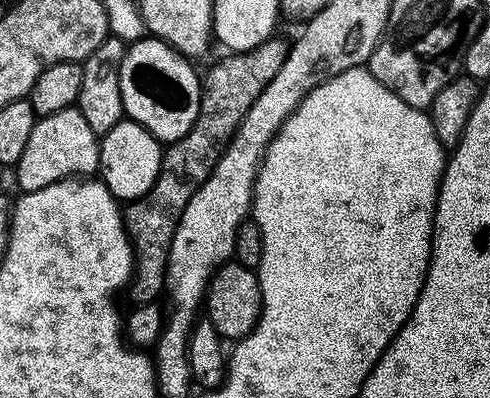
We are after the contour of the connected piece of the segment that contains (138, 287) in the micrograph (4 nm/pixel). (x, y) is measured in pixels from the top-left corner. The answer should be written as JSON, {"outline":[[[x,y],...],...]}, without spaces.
{"outline":[[[273,35],[258,47],[243,53],[229,53],[204,74],[203,94],[193,127],[179,141],[172,141],[163,150],[163,162],[150,193],[130,202],[125,209],[127,233],[135,250],[135,272],[129,282],[133,302],[147,305],[164,292],[167,257],[179,217],[185,211],[187,200],[209,179],[213,167],[223,156],[231,136],[259,95],[269,87],[288,57],[288,40]]]}

